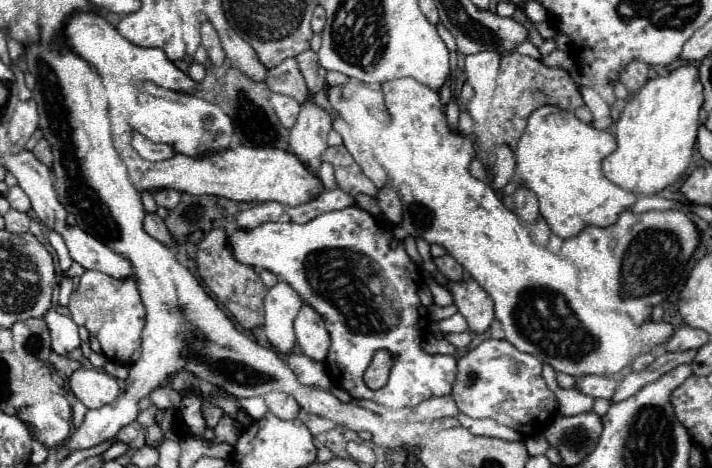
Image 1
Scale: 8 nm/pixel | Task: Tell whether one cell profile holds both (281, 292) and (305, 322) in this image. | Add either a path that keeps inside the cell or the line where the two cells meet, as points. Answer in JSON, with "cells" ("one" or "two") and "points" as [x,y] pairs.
{"cells":"two","points":[[296,339],[293,324],[296,320],[296,317],[298,316],[300,307],[303,305],[303,302]]}

